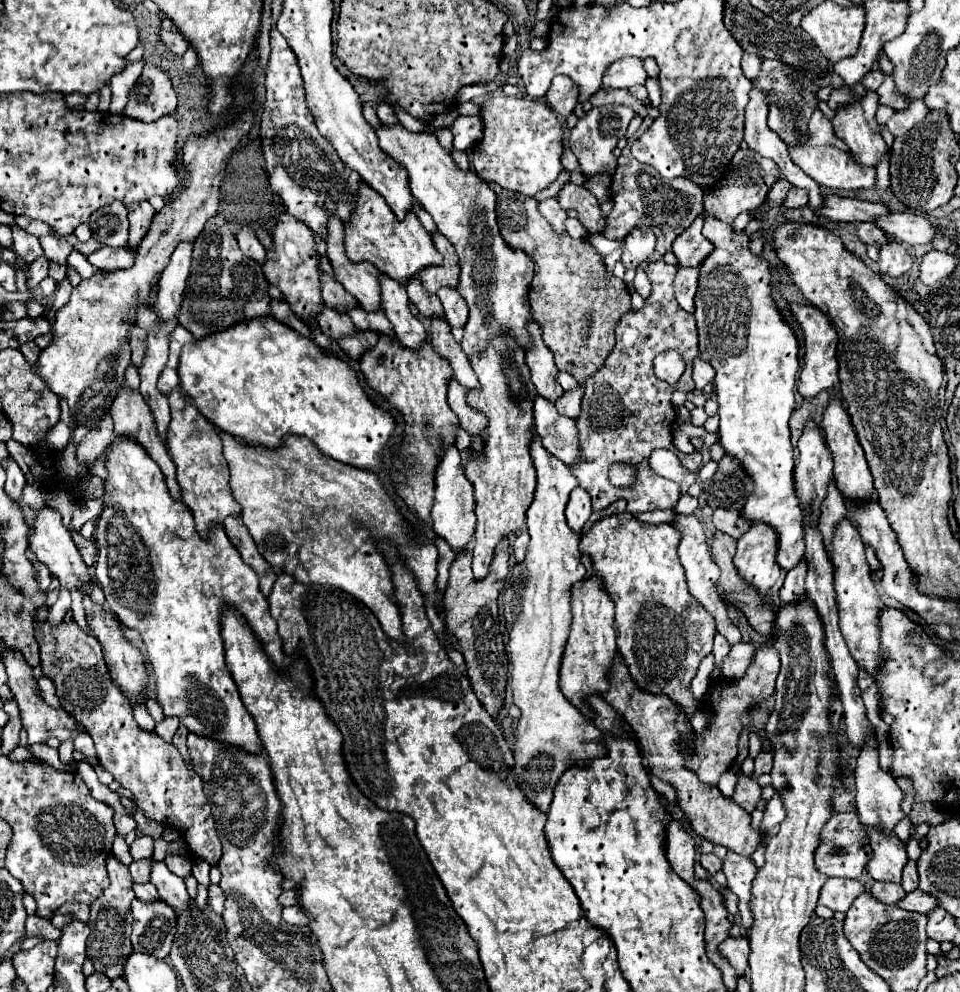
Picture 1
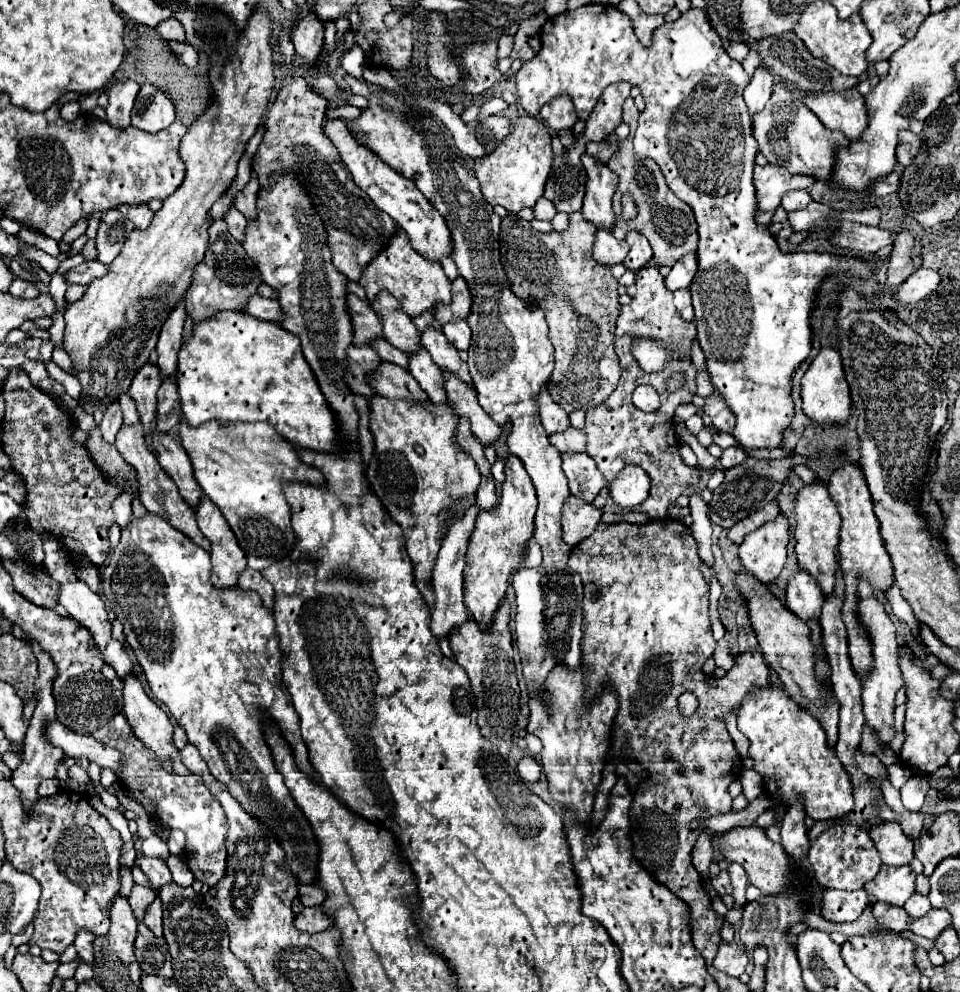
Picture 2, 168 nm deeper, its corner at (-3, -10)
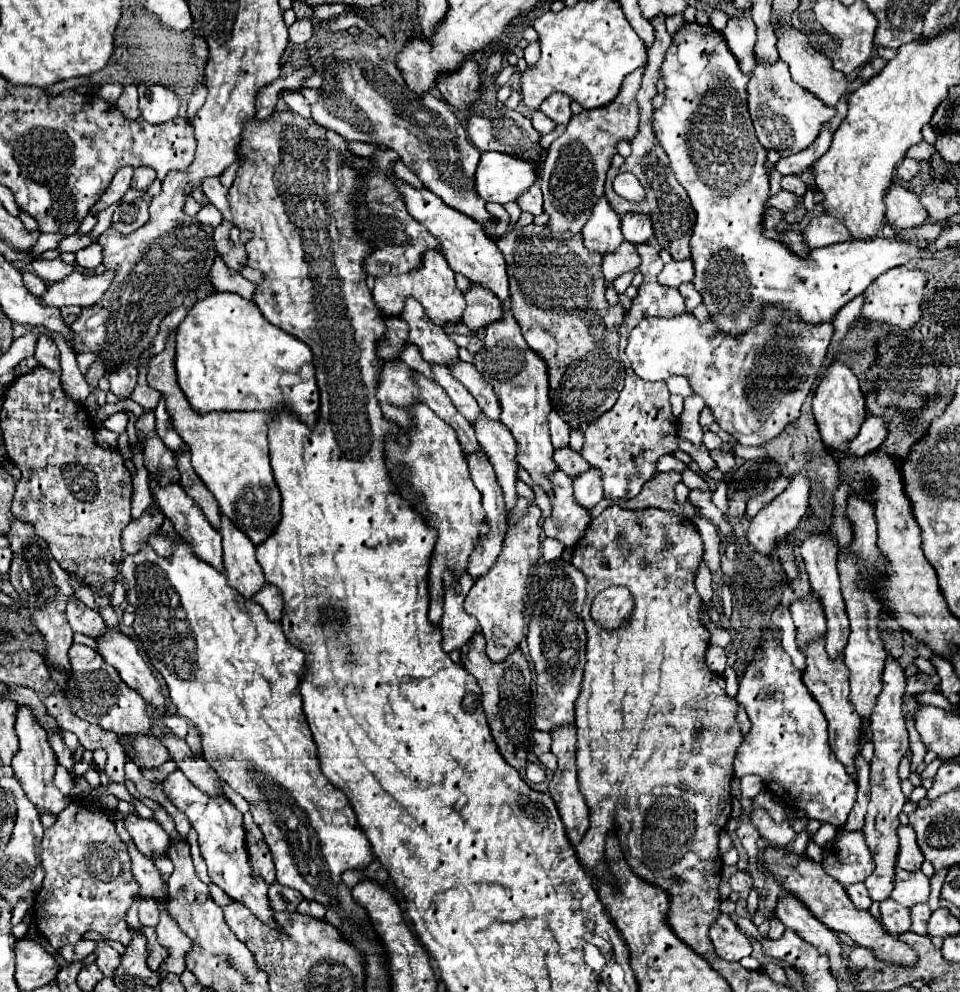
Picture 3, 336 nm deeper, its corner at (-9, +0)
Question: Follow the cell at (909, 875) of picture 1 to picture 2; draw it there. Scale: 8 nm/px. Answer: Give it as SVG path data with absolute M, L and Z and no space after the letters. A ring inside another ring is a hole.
M914 892L914 896L904 904L904 910L908 912L910 920L916 920L916 918L926 916L926 912L928 912L930 908L932 908L932 906L930 906L928 898L922 896L922 894L918 894L918 892Z

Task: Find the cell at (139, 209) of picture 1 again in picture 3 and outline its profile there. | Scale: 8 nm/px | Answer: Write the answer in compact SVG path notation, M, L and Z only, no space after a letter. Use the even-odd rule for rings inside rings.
M138 168L138 170L134 170L134 176L132 176L130 186L132 186L134 190L148 192L148 188L152 186L152 182L154 182L154 180L156 180L154 170L150 170L150 168Z

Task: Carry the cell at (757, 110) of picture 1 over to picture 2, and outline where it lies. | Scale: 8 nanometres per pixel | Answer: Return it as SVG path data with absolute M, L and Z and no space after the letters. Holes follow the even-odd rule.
M756 68L754 70L754 76L750 78L748 86L744 88L744 100L748 104L748 110L750 114L754 112L760 112L766 102L770 100L770 94L772 94L772 84L774 84L774 76L768 68Z

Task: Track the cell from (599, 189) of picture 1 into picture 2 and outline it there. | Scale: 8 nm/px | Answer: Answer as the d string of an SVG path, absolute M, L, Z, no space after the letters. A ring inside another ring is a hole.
M581 211L570 215L568 228L564 232L538 232L532 230L530 222L516 218L516 214L508 214L502 220L500 230L500 262L512 284L512 292L520 296L524 302L534 304L544 310L546 322L550 328L550 340L556 350L556 364L552 378L548 382L548 392L564 408L568 414L574 410L588 410L600 406L614 390L620 378L620 366L614 352L614 326L620 314L618 302L618 282L612 276L610 268L594 262L592 246L594 246L594 226L582 218Z

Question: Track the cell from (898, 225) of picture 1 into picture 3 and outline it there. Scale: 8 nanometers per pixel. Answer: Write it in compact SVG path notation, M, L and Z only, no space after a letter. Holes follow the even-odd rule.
M830 214L812 218L808 222L808 226L804 228L804 238L810 248L820 248L820 246L836 244L836 242L854 240L854 236L846 228L846 224L840 218L834 218Z

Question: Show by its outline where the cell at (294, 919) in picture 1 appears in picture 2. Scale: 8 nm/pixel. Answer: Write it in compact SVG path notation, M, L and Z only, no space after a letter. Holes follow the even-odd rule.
M312 906L312 908L304 908L298 916L296 916L296 922L294 926L302 932L322 932L326 928L332 926L332 916L328 916L324 912L322 906Z

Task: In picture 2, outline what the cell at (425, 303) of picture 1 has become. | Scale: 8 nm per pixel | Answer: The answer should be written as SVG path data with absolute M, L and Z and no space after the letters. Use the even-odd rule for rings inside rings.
M426 328L422 332L422 346L428 350L428 354L432 356L432 360L436 362L436 366L440 370L454 374L462 382L472 386L472 378L470 378L466 362L462 362L458 358L458 350L446 340L446 336L442 332L438 332L434 328Z

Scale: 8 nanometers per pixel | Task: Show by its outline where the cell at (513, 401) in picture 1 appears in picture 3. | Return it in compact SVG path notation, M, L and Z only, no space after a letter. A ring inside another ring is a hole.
M518 498L512 508L512 516L508 518L508 530L504 536L502 552L492 564L492 568L478 576L466 596L464 610L480 622L482 634L486 638L486 654L492 662L502 662L524 638L526 618L526 598L532 580L532 568L538 564L540 556L540 518L542 512L536 502L528 502L526 498Z

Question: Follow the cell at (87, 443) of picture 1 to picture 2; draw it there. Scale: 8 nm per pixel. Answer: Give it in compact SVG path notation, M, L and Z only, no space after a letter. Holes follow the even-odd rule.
M114 402L108 406L108 410L104 412L104 418L100 422L100 432L102 432L104 440L114 442L120 426L122 426L122 410L120 410L120 404Z

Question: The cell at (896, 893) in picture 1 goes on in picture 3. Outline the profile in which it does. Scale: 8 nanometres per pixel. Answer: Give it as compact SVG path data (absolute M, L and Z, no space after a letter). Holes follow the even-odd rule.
M892 898L880 902L880 912L882 912L882 924L888 932L900 934L910 928L910 910L898 906L898 902L894 902Z

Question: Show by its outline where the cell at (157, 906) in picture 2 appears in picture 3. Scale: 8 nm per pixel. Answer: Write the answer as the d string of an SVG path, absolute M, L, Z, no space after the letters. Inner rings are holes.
M164 902L160 904L160 922L156 926L156 932L158 932L158 942L170 952L170 962L166 962L166 966L162 968L162 976L166 976L168 972L182 974L186 970L184 956L186 950L190 950L190 938L186 938L186 934L182 934L182 930L170 918L170 914L166 914Z

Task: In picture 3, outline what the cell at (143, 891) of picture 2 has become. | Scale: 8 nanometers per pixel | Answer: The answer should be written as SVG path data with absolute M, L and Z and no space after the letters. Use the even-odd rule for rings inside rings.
M144 898L138 912L140 912L142 926L156 926L158 924L158 900L156 898Z

